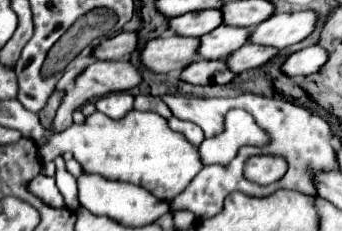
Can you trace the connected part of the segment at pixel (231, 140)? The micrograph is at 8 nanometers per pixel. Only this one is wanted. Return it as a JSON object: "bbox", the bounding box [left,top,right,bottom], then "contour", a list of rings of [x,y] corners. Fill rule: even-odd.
{"bbox":[199,109,269,165],"contour":[[[231,109],[225,117],[225,131],[213,139],[205,139],[199,145],[203,165],[221,163],[227,165],[237,149],[243,145],[265,145],[269,139],[265,131],[243,109]]]}

